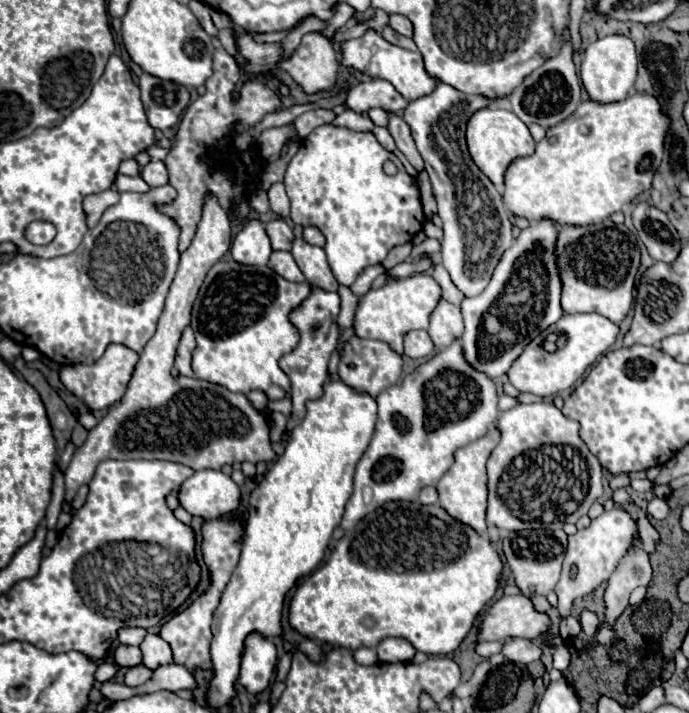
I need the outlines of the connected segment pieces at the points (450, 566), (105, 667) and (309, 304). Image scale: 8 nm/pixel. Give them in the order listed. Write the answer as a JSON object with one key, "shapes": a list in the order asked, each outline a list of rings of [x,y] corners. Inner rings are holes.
{"shapes":[[[[387,502],[365,516],[357,528],[345,532],[327,564],[307,576],[295,590],[289,622],[307,638],[349,650],[363,646],[375,648],[383,638],[395,636],[405,638],[415,650],[421,650],[427,656],[451,654],[461,646],[481,610],[497,594],[501,572],[503,562],[493,542],[449,516],[439,504],[423,506],[421,502]]],[[[101,662],[97,672],[95,672],[95,678],[99,682],[109,682],[117,672],[119,672],[119,666],[115,662]]],[[[311,288],[311,294],[301,304],[301,308],[291,312],[291,320],[299,328],[301,340],[299,340],[299,344],[297,344],[297,348],[293,352],[285,354],[279,360],[281,368],[291,378],[291,402],[293,402],[293,410],[291,410],[289,422],[287,422],[285,432],[281,437],[282,442],[289,441],[291,432],[303,420],[303,416],[305,416],[305,402],[309,398],[321,396],[321,388],[323,388],[323,384],[327,380],[329,356],[331,356],[331,352],[333,352],[333,348],[337,346],[337,340],[339,340],[339,328],[337,328],[339,308],[341,308],[339,294],[325,292],[321,288]]]]}

